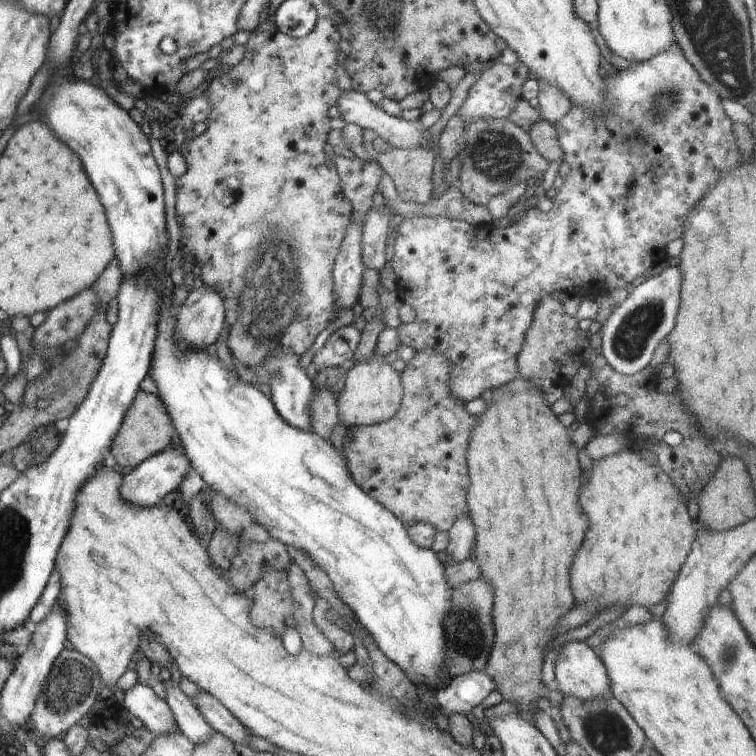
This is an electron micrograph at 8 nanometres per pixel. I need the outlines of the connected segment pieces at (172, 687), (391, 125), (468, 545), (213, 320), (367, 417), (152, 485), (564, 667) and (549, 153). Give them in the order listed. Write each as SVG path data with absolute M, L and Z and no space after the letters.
M171 680L163 682L162 686L166 690L166 703L170 706L182 734L193 746L202 742L206 744L212 738L210 734L214 734L214 728L204 720L198 706L182 692L178 684L174 684Z
M352 89L342 90L336 106L340 117L346 123L356 124L364 132L374 132L374 138L382 138L396 149L418 148L430 144L427 130L422 128L418 120L413 122L386 114L368 100L366 93Z
M462 516L454 522L449 531L448 562L458 564L470 559L471 549L475 544L475 528L469 516Z
M204 284L199 290L192 289L177 314L176 335L181 342L181 347L183 349L206 349L211 344L215 344L220 335L224 335L224 328L224 300L220 298L218 290Z
M374 355L372 360L358 362L346 369L346 384L338 396L339 422L346 428L358 426L372 426L388 422L396 416L402 402L403 389L400 373L392 368L391 364L382 362L382 357Z
M170 446L163 452L144 460L138 467L132 470L123 471L124 480L120 484L120 496L122 500L134 504L134 506L157 506L163 498L178 489L180 482L186 478L186 474L192 471L190 460L182 446Z
M584 641L566 642L556 656L553 687L584 701L610 693L606 666L596 651Z
M543 115L538 122L532 124L532 128L530 128L530 132L527 134L542 158L548 162L555 161L558 164L562 164L564 152L558 143L556 128L554 128L554 125L548 122Z

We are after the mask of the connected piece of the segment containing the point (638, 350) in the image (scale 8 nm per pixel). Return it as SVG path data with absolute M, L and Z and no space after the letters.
M666 265L658 276L648 278L636 288L629 288L628 298L614 308L602 324L600 353L614 372L633 376L654 359L656 348L674 329L681 302L681 279L678 266Z

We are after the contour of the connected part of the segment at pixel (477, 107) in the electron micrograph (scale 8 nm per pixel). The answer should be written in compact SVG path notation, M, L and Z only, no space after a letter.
M498 61L490 68L486 68L470 88L468 98L458 108L457 114L462 118L464 125L470 124L472 120L478 120L478 118L484 118L484 120L488 118L507 119L516 104L522 100L522 86L528 80L528 72L529 70L520 61L510 66Z

